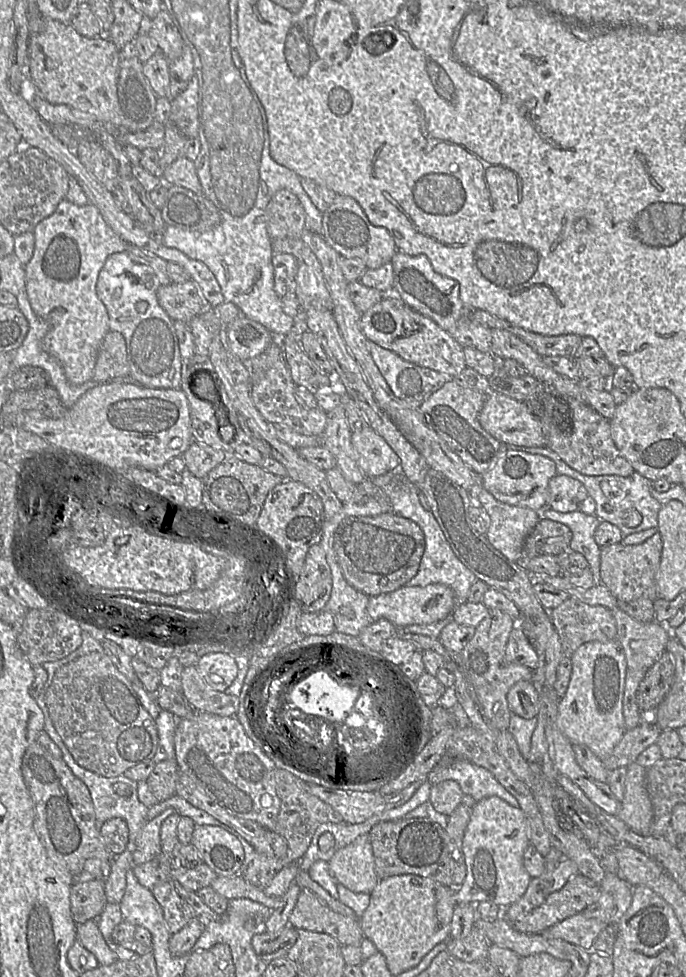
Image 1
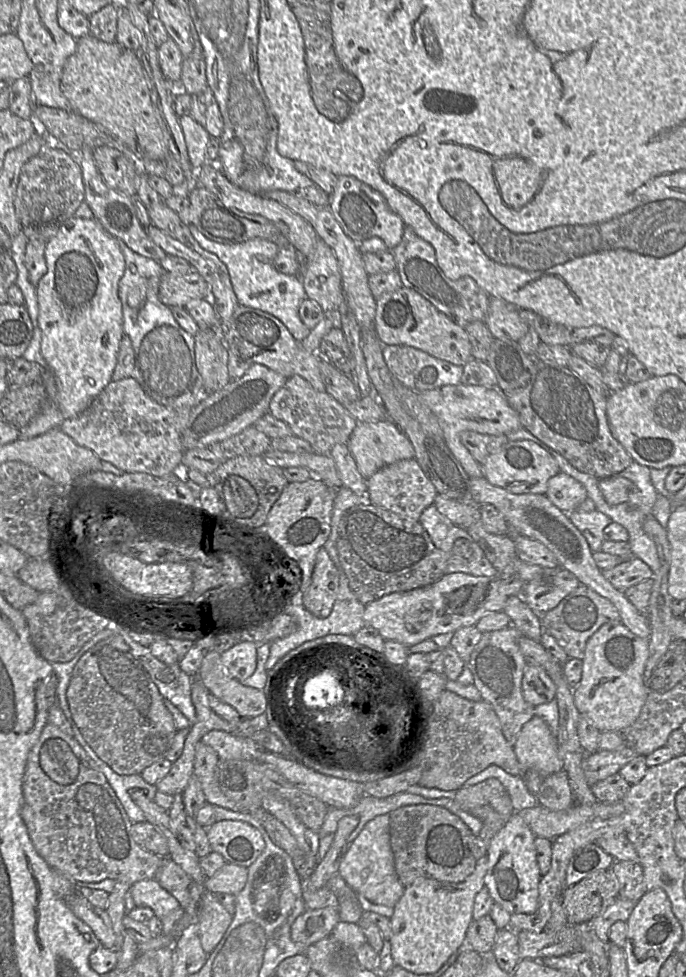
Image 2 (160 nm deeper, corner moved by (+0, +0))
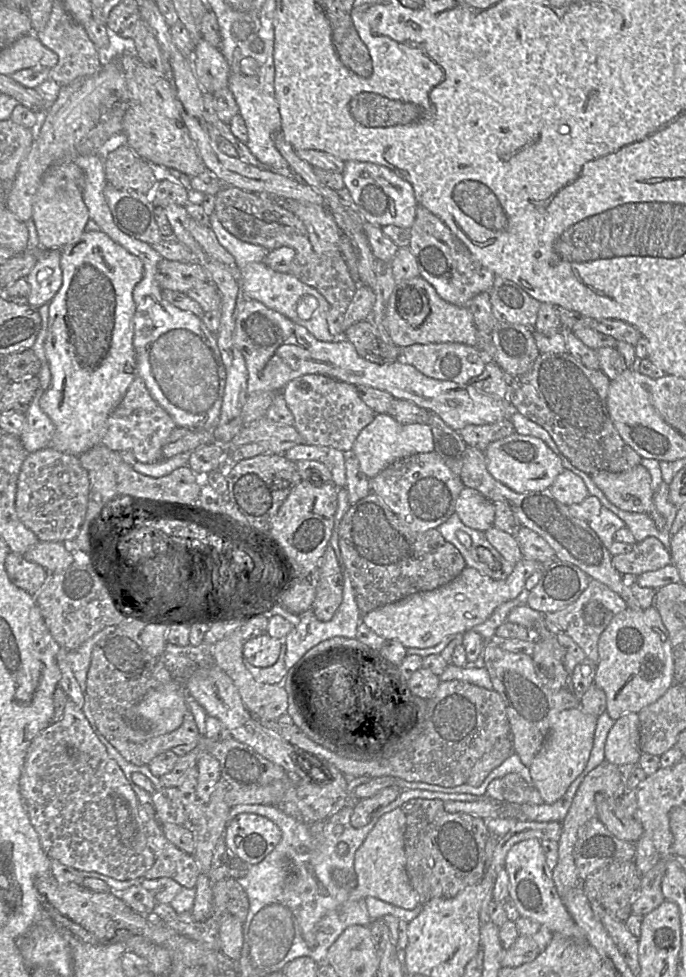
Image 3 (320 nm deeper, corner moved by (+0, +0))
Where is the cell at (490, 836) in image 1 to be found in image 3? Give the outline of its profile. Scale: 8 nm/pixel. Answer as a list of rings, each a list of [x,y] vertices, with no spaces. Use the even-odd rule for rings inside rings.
[[[529,839],[519,842],[511,847],[509,850],[506,860],[505,860],[505,870],[509,876],[509,899],[511,899],[521,917],[532,919],[550,929],[553,933],[561,934],[571,940],[576,942],[588,942],[584,932],[576,924],[573,917],[566,908],[562,898],[559,896],[557,889],[555,887],[552,871],[548,867],[545,859],[545,855],[541,848],[539,840]]]

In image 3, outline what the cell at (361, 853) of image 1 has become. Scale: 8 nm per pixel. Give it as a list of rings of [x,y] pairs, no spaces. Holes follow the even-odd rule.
[[[400,808],[382,815],[354,856],[355,880],[350,901],[372,896],[406,910],[421,906],[420,898],[410,883],[406,871],[404,835],[406,816]]]

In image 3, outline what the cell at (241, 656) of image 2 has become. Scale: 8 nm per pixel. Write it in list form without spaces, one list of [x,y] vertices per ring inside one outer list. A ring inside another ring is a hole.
[[[268,634],[249,639],[243,645],[243,659],[246,664],[265,668],[276,663],[280,656],[282,641]]]

